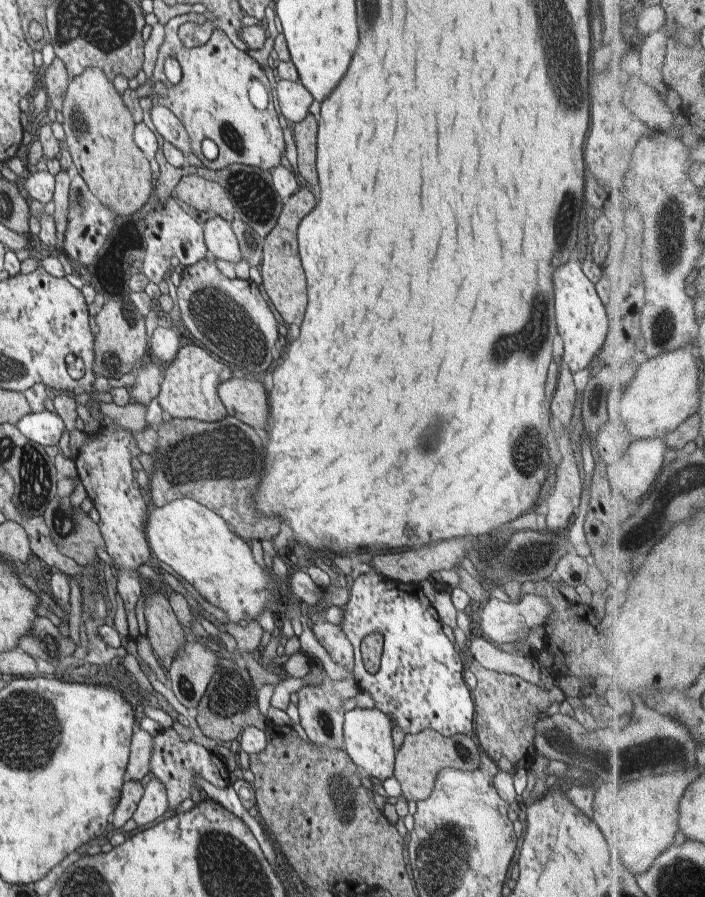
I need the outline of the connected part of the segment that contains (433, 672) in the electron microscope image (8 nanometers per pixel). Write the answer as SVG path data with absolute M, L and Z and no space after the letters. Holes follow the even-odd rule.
M369 570L366 573L362 573L358 578L350 580L350 600L348 600L348 604L346 604L346 606L344 606L342 609L344 612L344 618L342 618L341 624L339 624L340 628L342 628L342 632L346 634L348 640L352 642L352 646L354 646L355 665L351 679L359 685L361 691L368 692L368 694L372 696L374 706L378 708L378 710L384 712L386 716L390 716L390 719L394 720L394 724L396 724L396 726L398 726L398 728L400 728L405 735L418 734L418 732L422 732L424 729L432 729L434 732L438 732L438 734L447 737L454 736L454 734L466 734L473 736L475 730L475 704L472 700L471 689L468 685L466 685L466 683L464 683L464 678L462 677L463 671L466 669L466 667L462 665L463 663L460 659L460 654L456 651L454 644L448 639L448 637L446 637L446 634L444 634L444 630L442 629L443 625L440 622L438 613L436 613L436 609L434 606L432 606L432 603L430 603L424 594L422 586L420 586L420 583L399 583L392 581L391 579L385 579L384 576L380 576L380 580L384 581L386 584L386 589L384 590L386 593L382 594L382 596L372 596L372 594L368 594L368 576L370 576L370 578L378 578L380 574L372 574L372 572ZM376 632L380 632L380 634L383 636L381 667L378 672L370 673L364 666L363 658L361 656L361 644L364 642L364 638L366 638L366 636L376 634Z

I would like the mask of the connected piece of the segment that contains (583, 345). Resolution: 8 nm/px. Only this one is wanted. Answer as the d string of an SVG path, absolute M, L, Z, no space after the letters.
M578 255L578 260L574 257L572 264L562 264L554 270L555 320L557 333L564 344L564 355L560 362L580 380L595 370L597 356L606 342L610 322L595 284L584 274L581 258Z

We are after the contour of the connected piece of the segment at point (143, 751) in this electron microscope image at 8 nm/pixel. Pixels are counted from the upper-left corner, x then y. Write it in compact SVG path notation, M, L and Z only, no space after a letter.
M134 723L128 768L124 774L124 781L140 782L146 774L150 774L152 750L154 750L154 738L143 730L140 724Z

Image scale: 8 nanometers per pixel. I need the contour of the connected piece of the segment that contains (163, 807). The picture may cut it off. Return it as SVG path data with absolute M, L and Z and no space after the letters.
M152 778L145 787L133 819L138 826L144 826L159 817L164 818L170 812L166 788L158 779Z

